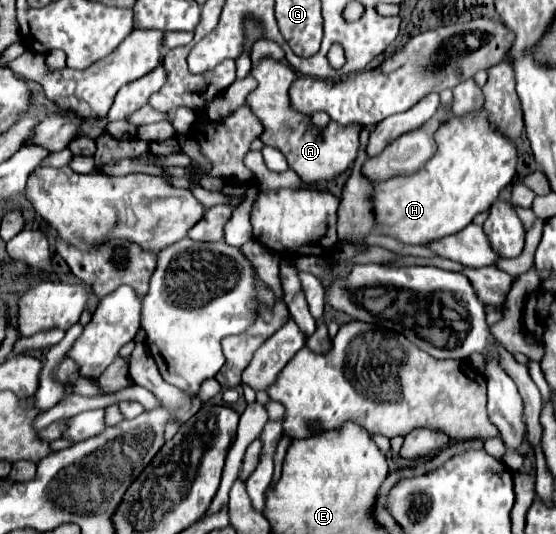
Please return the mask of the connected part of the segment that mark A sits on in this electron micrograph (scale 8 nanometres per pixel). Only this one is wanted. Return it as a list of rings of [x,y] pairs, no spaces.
[[[267,58],[251,70],[251,76],[255,76],[259,88],[255,88],[247,96],[247,106],[251,106],[259,122],[263,122],[261,142],[279,148],[285,154],[289,166],[303,182],[333,180],[353,164],[359,150],[359,132],[363,126],[339,126],[339,122],[329,122],[325,128],[315,128],[311,118],[291,110],[287,94],[291,82],[295,82],[297,76],[285,62],[275,62]]]

